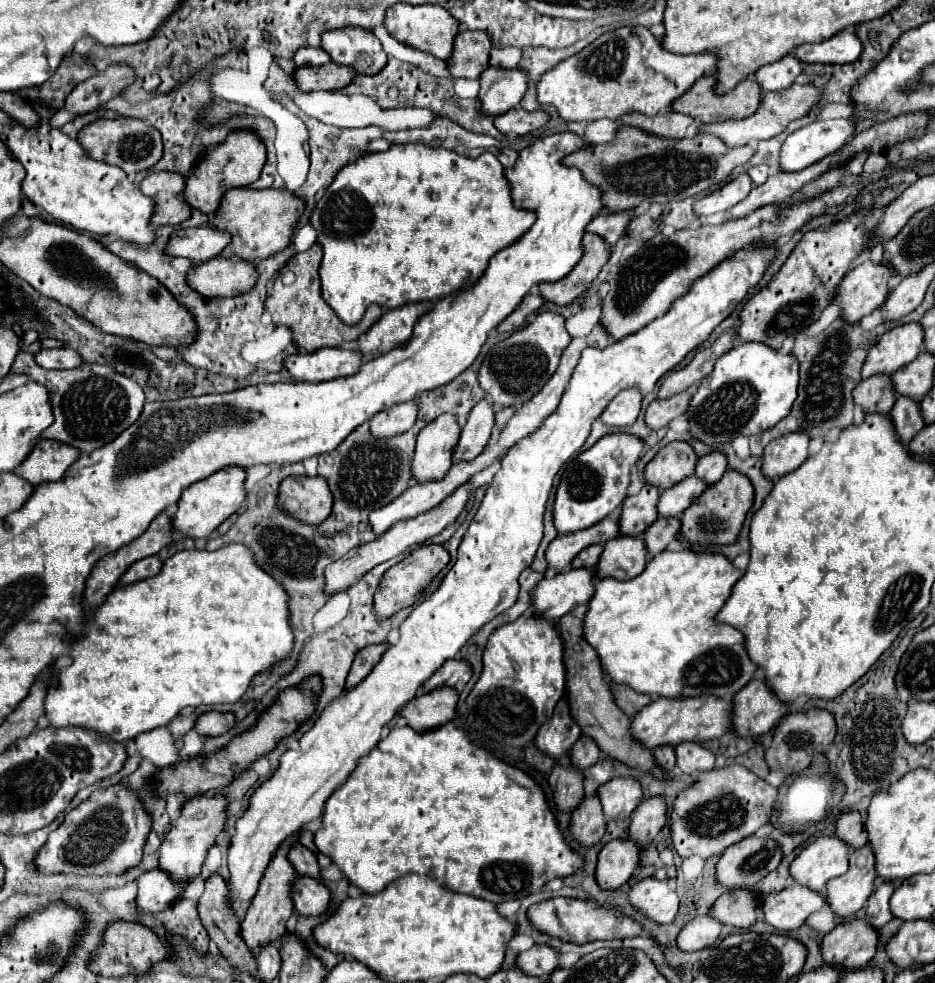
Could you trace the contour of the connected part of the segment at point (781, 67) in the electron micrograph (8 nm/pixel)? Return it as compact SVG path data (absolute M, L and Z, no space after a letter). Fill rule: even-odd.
M787 55L771 65L761 67L755 75L757 83L765 91L781 91L787 89L801 73L803 73L803 63L795 55Z

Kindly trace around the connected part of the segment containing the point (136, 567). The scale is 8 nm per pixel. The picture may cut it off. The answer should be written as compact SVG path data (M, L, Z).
M151 555L151 557L139 559L137 563L133 563L133 565L121 575L119 583L121 583L121 585L127 585L127 583L135 583L135 581L153 577L155 573L159 573L159 569L161 569L161 559L159 559L159 555Z

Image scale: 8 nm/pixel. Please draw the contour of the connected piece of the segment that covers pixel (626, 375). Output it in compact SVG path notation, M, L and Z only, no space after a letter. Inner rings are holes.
M773 245L771 247L753 247L753 249L749 247L749 249L735 253L735 257L731 261L723 261L709 275L697 279L691 285L691 291L687 295L683 295L681 299L677 299L677 303L673 303L671 311L667 311L663 317L651 321L637 333L631 333L631 335L615 341L607 349L587 347L581 353L581 359L575 367L575 373L569 381L569 387L567 387L557 411L553 415L549 415L535 433L517 441L501 459L501 469L497 471L493 483L487 487L483 503L459 545L457 563L445 575L439 589L431 597L427 597L421 605L417 605L411 611L411 615L401 623L399 643L391 645L383 653L377 667L369 673L369 677L365 677L359 683L359 687L345 691L339 699L335 699L319 715L319 719L313 723L313 727L299 739L299 749L287 749L279 759L277 771L253 791L253 795L249 799L249 807L243 813L243 817L237 819L235 835L231 837L231 847L229 847L229 857L227 857L229 873L231 873L231 877L229 877L229 899L231 901L233 899L251 901L255 897L255 893L259 889L259 881L261 881L269 861L281 847L281 843L285 839L293 837L295 833L299 833L299 829L305 827L307 823L321 817L323 805L329 799L329 795L341 783L347 781L347 777L359 765L359 759L363 755L369 755L371 747L375 747L379 743L383 725L387 721L391 721L395 717L395 713L417 695L417 689L445 663L445 659L453 659L457 655L457 651L467 643L467 639L481 625L489 623L495 615L503 613L505 609L509 609L515 603L517 593L519 593L517 579L519 579L521 571L533 563L537 547L543 539L543 513L545 513L545 505L549 499L549 491L553 487L553 479L555 479L557 471L561 469L561 465L567 463L567 459L581 449L581 445L585 443L585 439L591 431L591 423L603 413L607 403L619 391L633 389L633 387L637 387L643 397L649 395L653 391L655 383L667 371L671 371L689 351L699 347L711 335L711 331L743 301L743 297L749 293L749 289L759 283L759 279L763 277L763 271L767 269L769 261L773 259L773 249L775 249Z

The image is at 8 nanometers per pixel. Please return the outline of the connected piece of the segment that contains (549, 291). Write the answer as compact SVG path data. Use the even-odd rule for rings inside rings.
M585 233L583 235L583 247L585 247L583 259L573 267L573 271L565 279L539 285L539 293L547 301L553 301L557 305L573 303L583 291L589 289L589 285L597 279L603 265L611 257L611 247L599 235Z

